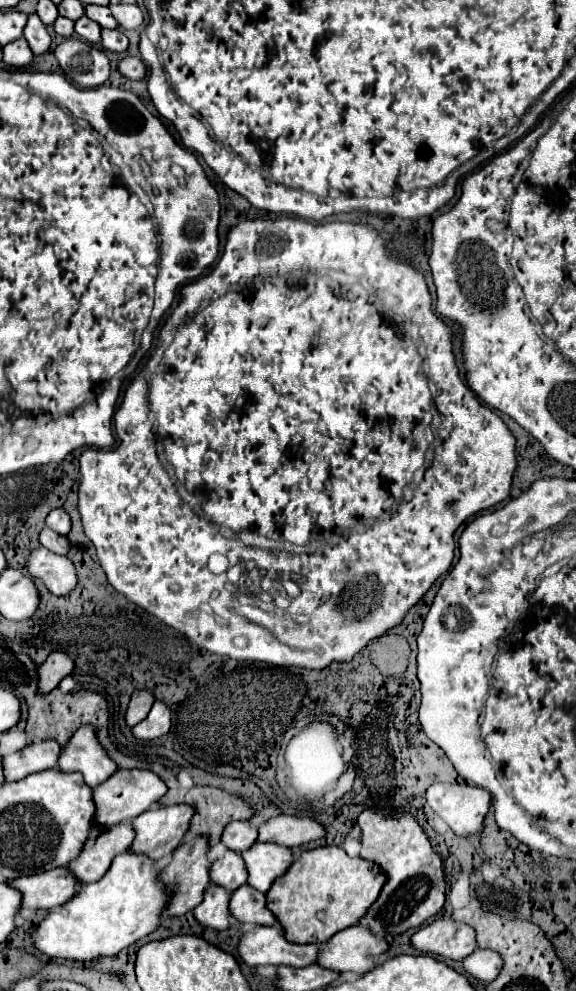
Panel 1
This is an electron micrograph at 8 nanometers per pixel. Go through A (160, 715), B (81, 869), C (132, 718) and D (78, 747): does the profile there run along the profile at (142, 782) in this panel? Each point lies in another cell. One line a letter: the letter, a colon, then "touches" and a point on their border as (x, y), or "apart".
A: apart
B: touches (117, 823)
C: apart
D: touches (107, 779)

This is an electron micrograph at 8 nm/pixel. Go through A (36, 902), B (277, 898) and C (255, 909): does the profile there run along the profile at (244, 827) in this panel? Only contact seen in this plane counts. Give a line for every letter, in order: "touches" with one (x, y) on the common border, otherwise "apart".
A: apart
B: apart
C: apart

